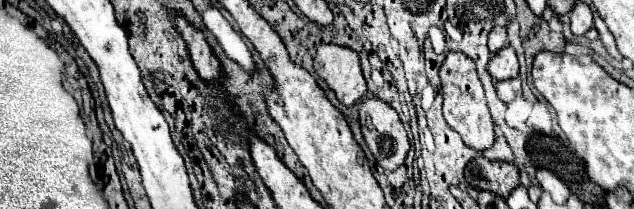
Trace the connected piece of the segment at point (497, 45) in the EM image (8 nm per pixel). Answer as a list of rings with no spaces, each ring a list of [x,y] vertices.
[[[494,26],[492,32],[490,32],[490,36],[488,36],[488,50],[492,54],[496,54],[500,48],[506,46],[506,38],[508,38],[506,30],[502,26]]]

